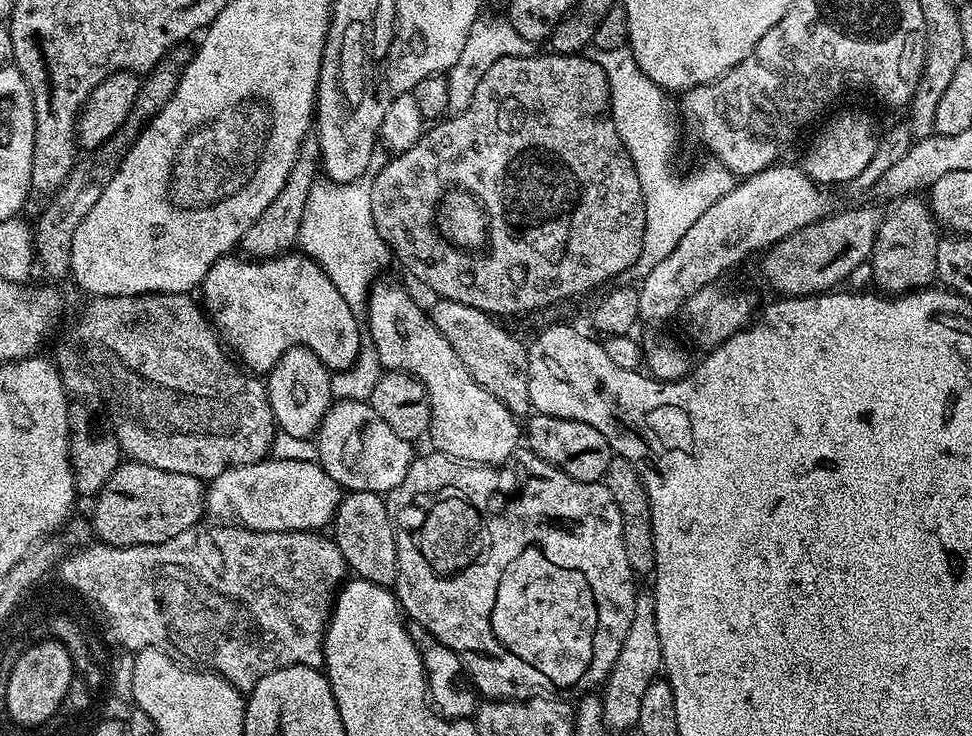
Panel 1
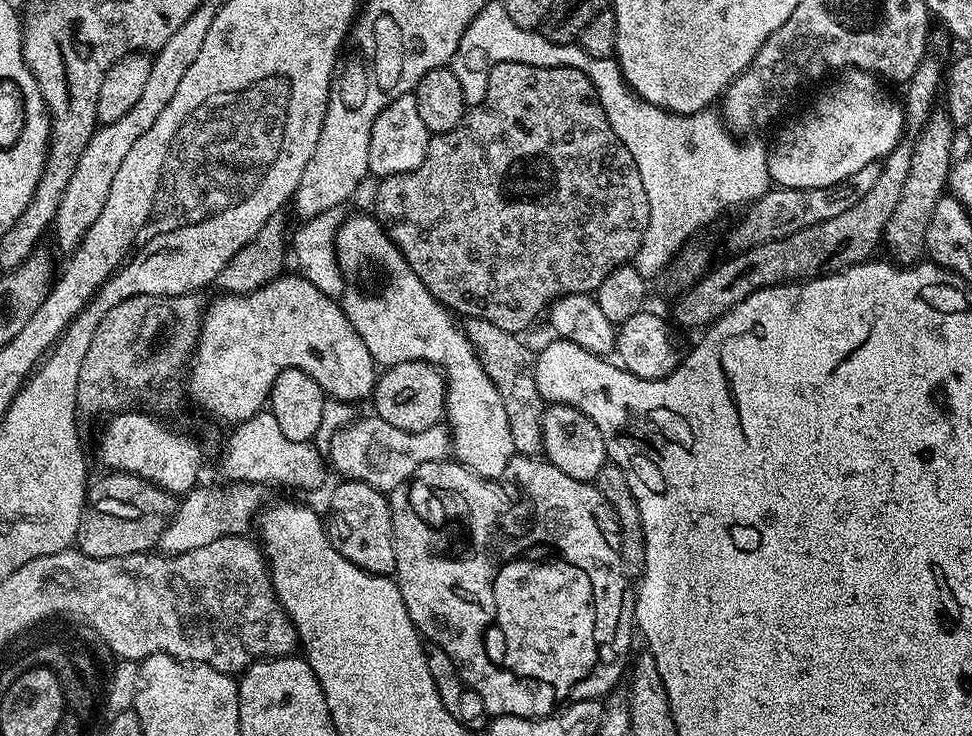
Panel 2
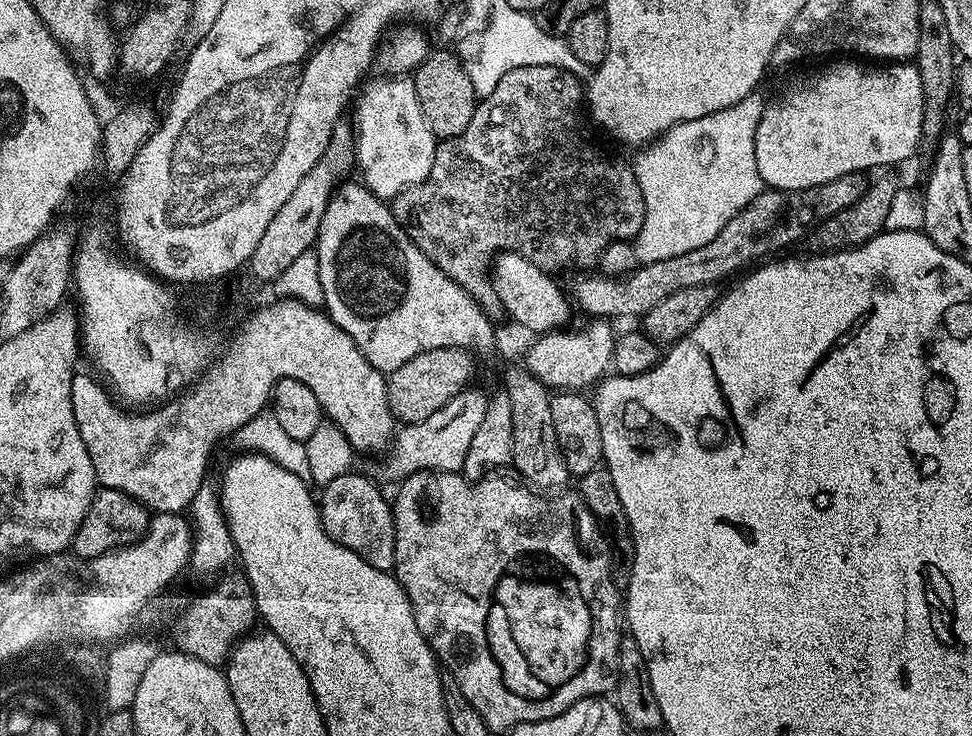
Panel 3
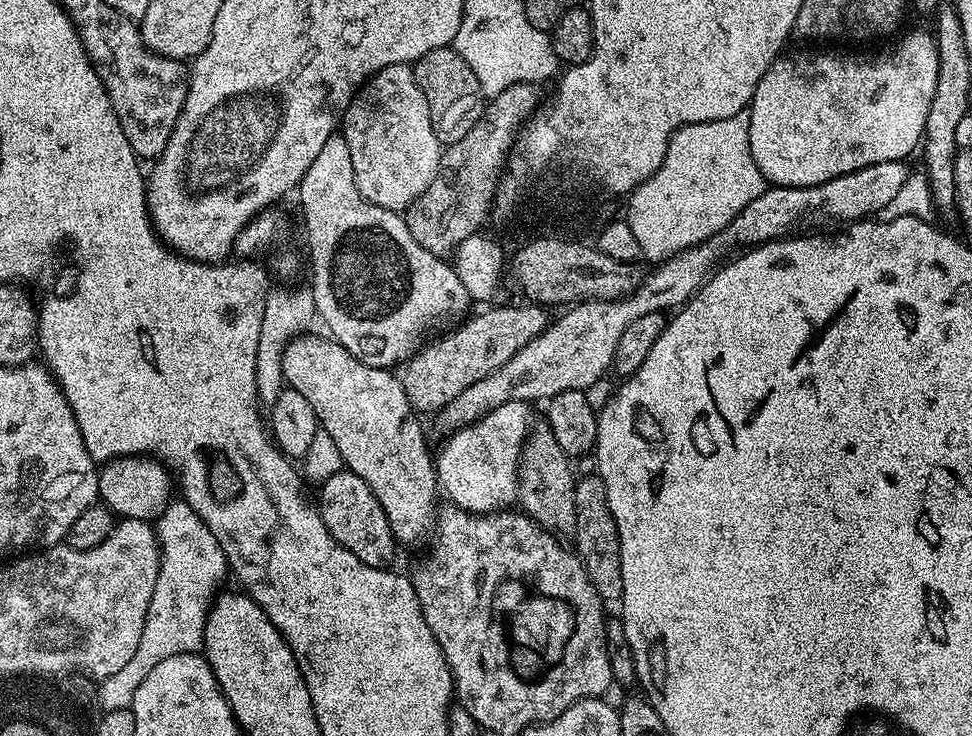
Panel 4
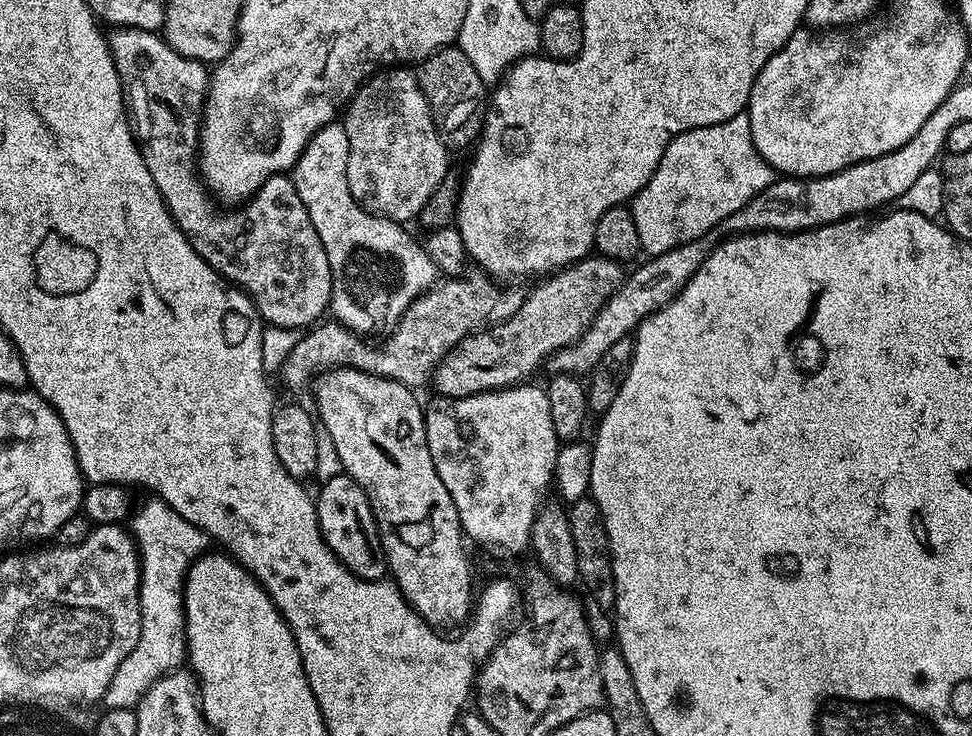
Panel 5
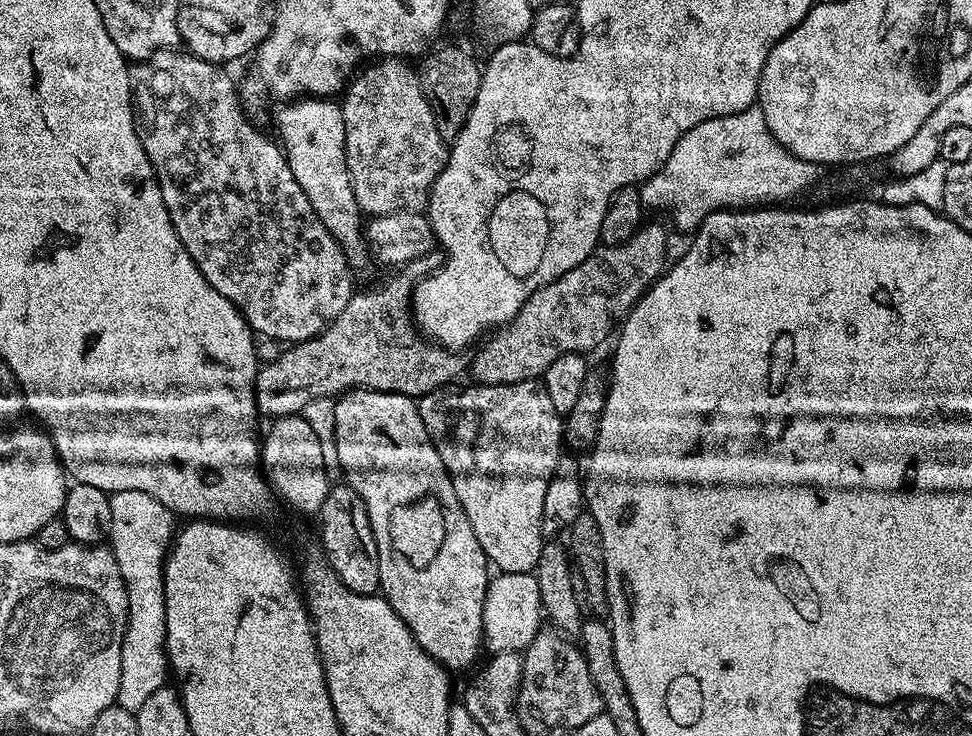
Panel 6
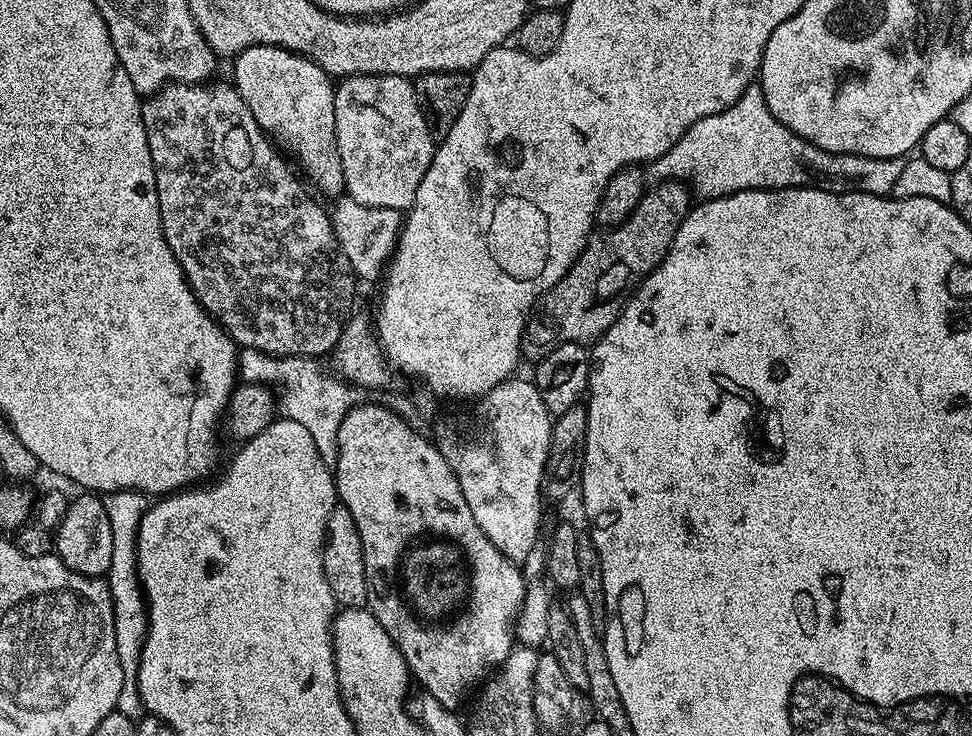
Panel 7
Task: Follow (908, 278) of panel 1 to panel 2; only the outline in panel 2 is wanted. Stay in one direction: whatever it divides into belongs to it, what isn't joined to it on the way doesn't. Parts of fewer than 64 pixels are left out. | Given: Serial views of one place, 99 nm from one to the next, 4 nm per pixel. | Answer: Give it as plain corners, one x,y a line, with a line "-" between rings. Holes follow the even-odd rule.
936,108
933,109
922,134
916,140
909,177
906,178
905,189
902,190
897,209
891,214
890,221
886,224
883,239
885,249
888,248
891,252
889,255
902,266
917,263
925,255
934,206
947,189
948,176
954,162
954,155
952,156
954,131
956,131
956,125
947,109

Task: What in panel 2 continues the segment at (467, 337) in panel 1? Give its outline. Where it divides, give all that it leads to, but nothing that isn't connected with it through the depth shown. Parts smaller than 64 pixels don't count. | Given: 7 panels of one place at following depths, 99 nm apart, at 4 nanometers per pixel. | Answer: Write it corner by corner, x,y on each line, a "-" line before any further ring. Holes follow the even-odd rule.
468,318
463,321
462,327
468,341
472,343
476,356
482,362
490,382
494,382
494,386
506,406
506,422
510,422
513,449
520,456
539,457
544,447
542,414
546,402
542,398
542,394
538,394
536,357
533,349
528,349
520,341
523,339
517,333
498,330
498,326
494,326
494,322

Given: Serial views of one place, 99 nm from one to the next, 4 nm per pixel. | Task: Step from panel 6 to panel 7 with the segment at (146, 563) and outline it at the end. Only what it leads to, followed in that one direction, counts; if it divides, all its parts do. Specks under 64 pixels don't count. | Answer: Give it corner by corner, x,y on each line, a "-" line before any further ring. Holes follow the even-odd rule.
120,489
107,493
103,497
106,514
110,519
110,530
113,533
113,557
106,573
106,583
111,592
114,606
115,653
118,654
119,665
122,666
124,680
122,691
116,703
117,711
127,717
137,719
143,713
143,704
137,688
137,670
140,665
141,648
145,634
148,633
147,601
140,585
140,577
136,572
135,542
140,517
148,507
143,493
132,489

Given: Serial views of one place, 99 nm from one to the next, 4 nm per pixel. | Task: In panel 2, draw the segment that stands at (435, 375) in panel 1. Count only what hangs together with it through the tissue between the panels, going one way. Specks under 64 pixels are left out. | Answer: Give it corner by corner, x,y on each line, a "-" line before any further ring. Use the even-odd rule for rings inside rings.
375,215
368,216
352,216
343,221
340,229
336,232
336,261
340,264
340,273
344,276
344,292
338,297
338,303
343,308
346,318
350,318
350,326
354,326
354,330
358,330
358,334
362,338
362,342
366,342
366,350
370,350
370,354
375,358
377,365
391,366
393,364
401,364
402,362
426,362
427,364
435,364
441,372
444,373
446,387
448,393
444,399
446,409
446,424
450,429
452,437
452,452
455,459
471,472
485,478
500,478
504,471
509,471
510,465
514,460
514,449
512,447
512,439
510,438
510,422
506,422
506,406
502,402
502,398
498,394
498,390
494,386
494,382
490,382
490,378
486,374
486,370
482,366
482,362
476,356
476,352
472,348
472,343
468,341
468,337
464,334
464,329
459,323
455,324
453,313
444,305
440,304
434,298
434,294
430,294
430,290
426,290
426,286
422,282
422,278
418,278
418,274
414,274
414,270
410,270
410,262
406,262
406,258
398,250
398,246
388,237
388,233
384,231
380,221

